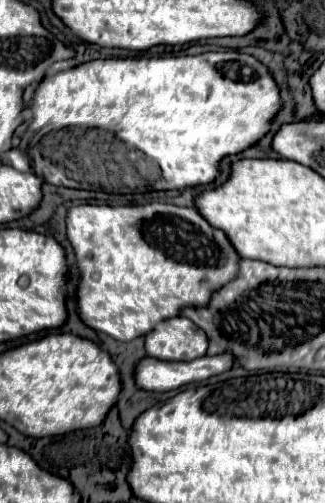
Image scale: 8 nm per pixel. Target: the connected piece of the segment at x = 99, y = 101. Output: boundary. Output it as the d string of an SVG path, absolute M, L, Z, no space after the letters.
M207 52L199 56L167 56L167 58L119 58L119 60L91 60L77 68L59 72L55 76L47 76L35 88L33 100L33 122L27 126L25 136L21 136L21 148L29 154L31 168L45 182L65 188L81 188L81 190L101 190L109 194L129 194L143 192L143 186L149 190L181 190L191 186L205 186L215 182L219 174L219 162L227 154L239 154L249 146L257 144L271 128L273 118L283 108L281 90L269 68L259 62L255 56L243 52Z

